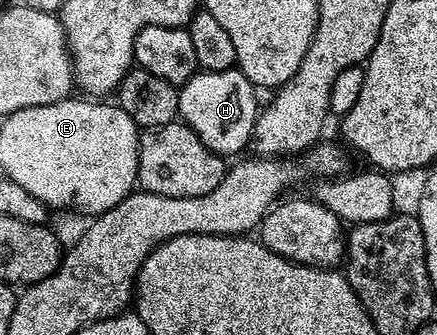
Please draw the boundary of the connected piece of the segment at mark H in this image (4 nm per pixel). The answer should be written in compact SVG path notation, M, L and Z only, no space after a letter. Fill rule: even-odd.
M234 67L223 71L197 71L179 90L178 120L189 125L191 130L213 151L224 159L234 158L243 148L252 144L255 135L255 120L261 112L260 94L256 86L240 69Z

